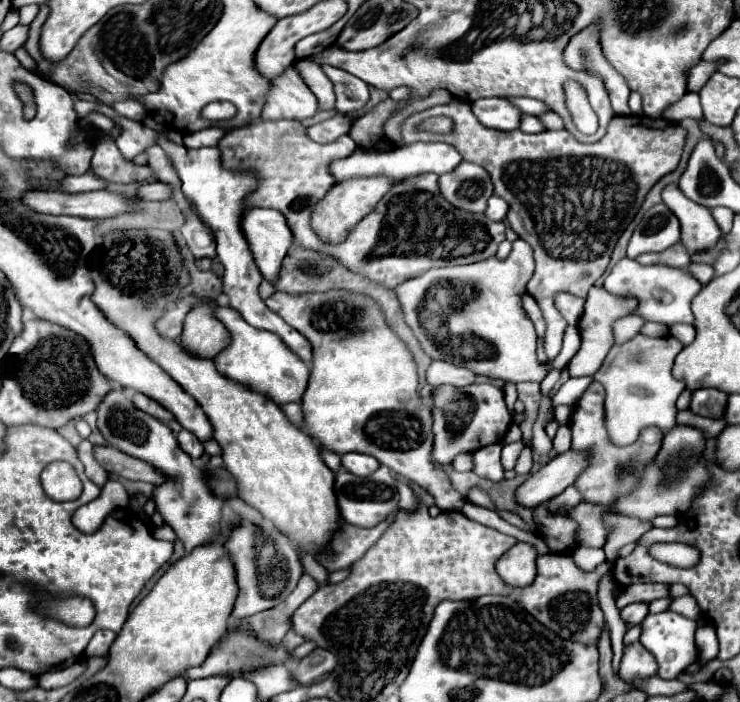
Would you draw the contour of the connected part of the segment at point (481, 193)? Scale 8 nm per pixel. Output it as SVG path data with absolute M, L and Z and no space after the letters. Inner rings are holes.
M461 161L451 173L439 177L439 189L447 201L471 213L483 213L487 199L493 195L489 173L471 161Z

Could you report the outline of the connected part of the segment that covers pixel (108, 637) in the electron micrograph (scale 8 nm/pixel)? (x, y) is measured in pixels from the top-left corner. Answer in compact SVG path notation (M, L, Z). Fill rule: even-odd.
M97 631L91 639L91 643L87 645L87 651L85 655L87 657L95 657L95 655L107 655L109 653L109 647L111 643L115 641L115 633L113 631Z

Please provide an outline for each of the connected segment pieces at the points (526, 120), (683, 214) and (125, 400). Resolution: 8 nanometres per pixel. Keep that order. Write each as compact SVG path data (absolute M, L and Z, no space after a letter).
M525 115L525 117L523 117L523 125L521 125L521 129L527 131L527 133L539 133L539 131L545 131L545 125L541 123L539 117Z
M675 183L667 185L661 197L681 221L681 243L689 249L689 253L709 249L715 245L715 241L719 241L723 233L707 207L687 199Z
M115 387L113 391L109 391L105 395L101 405L97 407L99 433L105 437L105 441L111 447L117 447L119 451L123 451L127 455L141 457L143 461L155 465L155 469L159 469L171 477L171 481L167 481L165 485L159 485L155 489L153 499L155 499L157 511L161 511L161 515L163 515L163 521L175 529L175 533L183 541L187 553L191 553L195 547L213 543L221 533L223 499L215 497L207 489L203 471L199 467L195 467L191 457L187 457L187 453L179 447L177 437L167 427L167 423L157 421L155 417L151 417L149 413L145 413L141 409L135 409L135 405L127 393L131 393L131 391L125 387Z

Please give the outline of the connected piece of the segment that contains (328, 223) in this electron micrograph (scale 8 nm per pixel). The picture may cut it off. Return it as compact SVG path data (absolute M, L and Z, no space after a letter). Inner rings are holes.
M371 177L371 179L351 179L351 181L341 181L337 183L331 193L327 193L327 197L315 205L315 213L311 217L315 231L319 233L319 237L327 243L339 243L343 241L343 237L347 237L349 229L361 221L375 205L377 201L387 193L387 189L391 189L395 181L387 181L387 177Z

